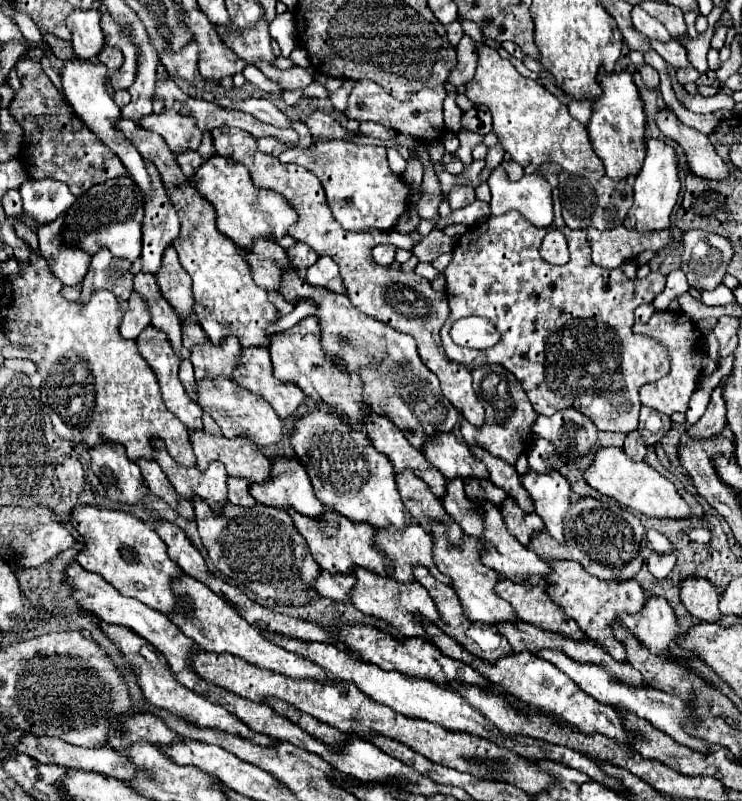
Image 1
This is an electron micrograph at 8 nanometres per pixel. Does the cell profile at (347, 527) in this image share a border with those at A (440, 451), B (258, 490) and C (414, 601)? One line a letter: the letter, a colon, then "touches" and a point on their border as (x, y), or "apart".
A: apart
B: touches (305, 514)
C: touches (369, 570)

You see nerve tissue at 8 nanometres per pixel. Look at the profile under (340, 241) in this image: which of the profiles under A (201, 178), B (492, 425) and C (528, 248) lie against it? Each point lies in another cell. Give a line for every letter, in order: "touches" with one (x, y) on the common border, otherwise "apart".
A: touches (263, 188)
B: touches (479, 401)
C: touches (441, 340)

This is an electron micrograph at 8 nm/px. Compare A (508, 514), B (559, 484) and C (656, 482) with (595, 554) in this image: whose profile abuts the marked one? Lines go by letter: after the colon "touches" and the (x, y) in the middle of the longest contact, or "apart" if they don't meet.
A: touches (531, 536)
B: touches (563, 527)
C: touches (620, 503)

